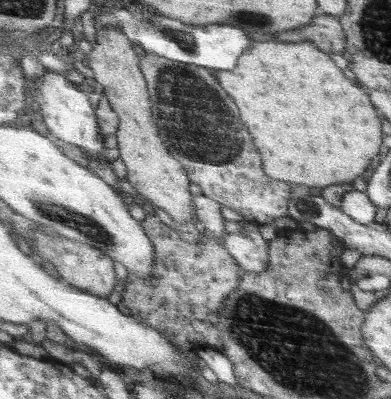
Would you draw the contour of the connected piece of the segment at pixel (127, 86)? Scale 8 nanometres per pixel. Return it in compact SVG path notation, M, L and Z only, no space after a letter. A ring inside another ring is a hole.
M108 26L99 30L97 44L89 53L95 80L104 85L105 96L108 97L121 117L120 129L117 131L118 149L121 158L126 163L128 178L132 186L143 194L150 202L165 210L178 222L200 224L196 218L189 192L190 177L179 162L166 147L162 138L162 127L154 120L154 101L151 99L151 89L146 73L142 69L142 57L134 48L134 41L126 35L120 26Z

